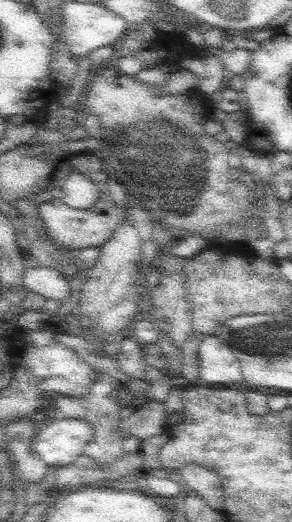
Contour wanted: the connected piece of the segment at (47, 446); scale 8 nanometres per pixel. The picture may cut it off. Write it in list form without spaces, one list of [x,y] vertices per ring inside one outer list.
[[[61,417],[41,425],[32,446],[49,467],[61,467],[82,455],[92,439],[93,424],[90,421]]]

